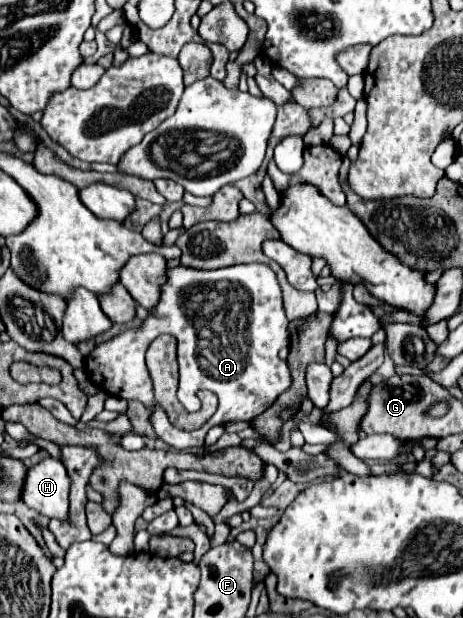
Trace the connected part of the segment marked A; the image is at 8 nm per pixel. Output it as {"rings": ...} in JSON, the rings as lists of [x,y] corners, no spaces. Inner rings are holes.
{"rings":[[[242,264],[242,266],[230,266],[220,270],[196,270],[186,266],[176,266],[168,270],[168,278],[164,286],[160,288],[160,302],[148,312],[148,318],[142,322],[142,326],[128,328],[120,334],[116,334],[112,340],[106,340],[98,344],[88,356],[86,356],[86,374],[88,378],[106,394],[122,398],[126,402],[138,400],[150,410],[150,422],[154,426],[154,432],[158,438],[168,442],[172,448],[184,450],[184,448],[202,448],[204,436],[212,426],[220,426],[226,422],[250,422],[252,418],[260,416],[264,410],[268,410],[276,398],[286,392],[292,384],[288,366],[284,360],[278,358],[278,352],[282,346],[288,344],[288,318],[284,314],[282,294],[276,280],[276,274],[266,264]],[[160,334],[172,334],[178,340],[178,364],[180,364],[180,384],[178,384],[178,400],[188,412],[200,410],[200,400],[196,398],[198,390],[212,390],[218,396],[218,410],[216,414],[198,430],[184,432],[170,424],[164,408],[156,406],[152,378],[146,368],[146,350],[154,338]]]}

